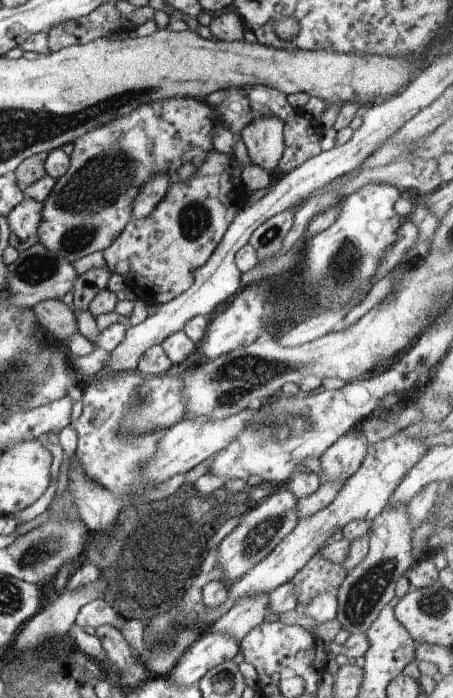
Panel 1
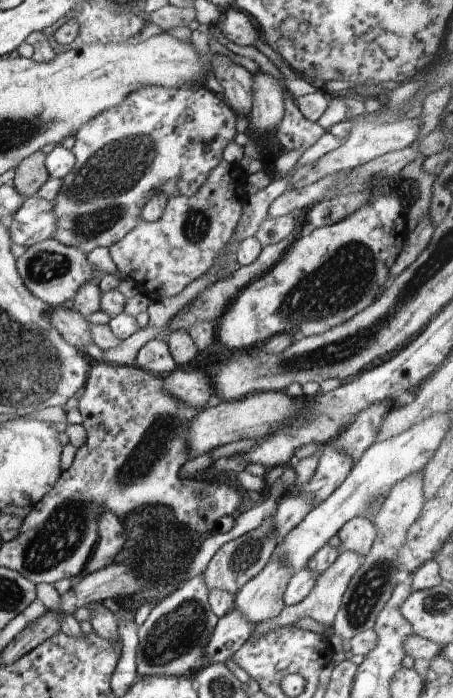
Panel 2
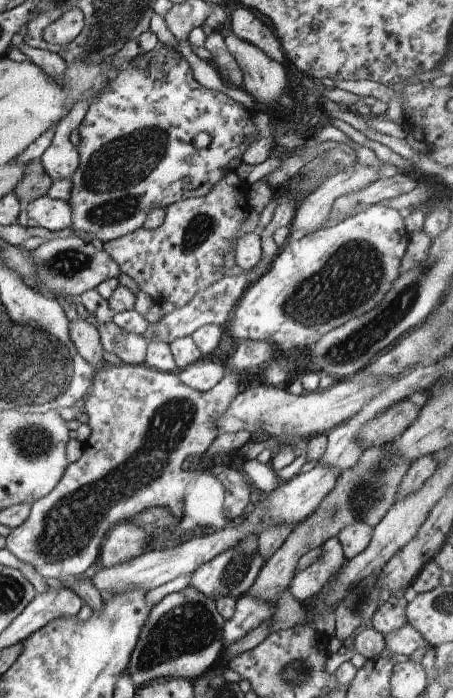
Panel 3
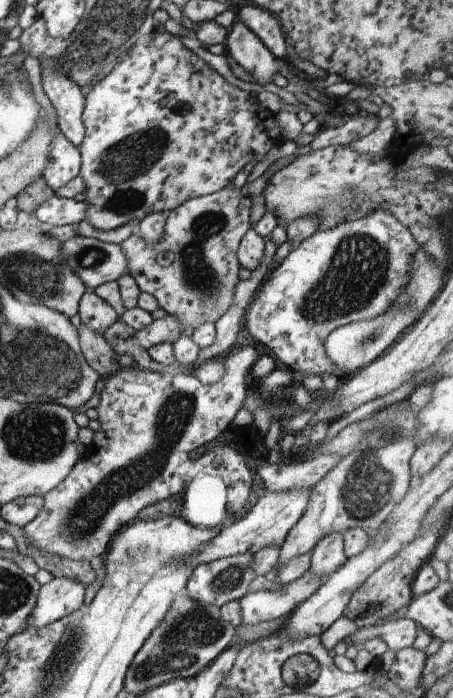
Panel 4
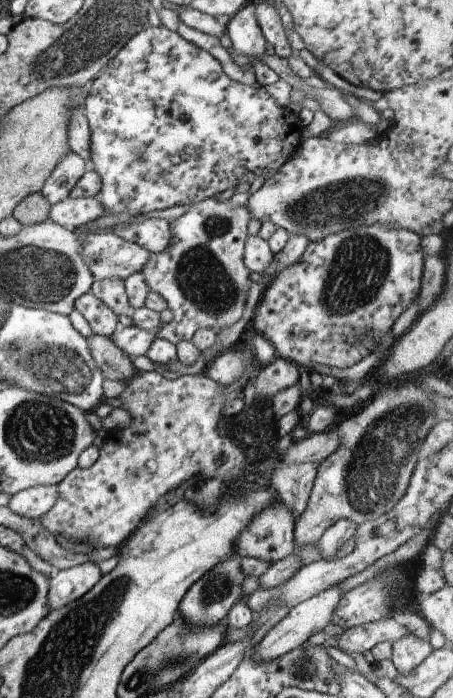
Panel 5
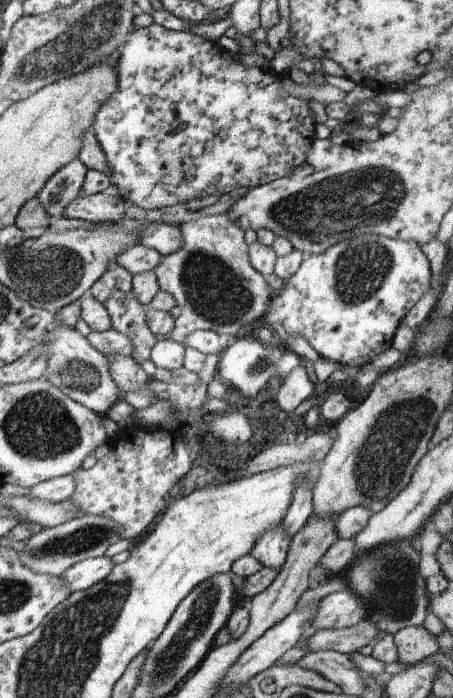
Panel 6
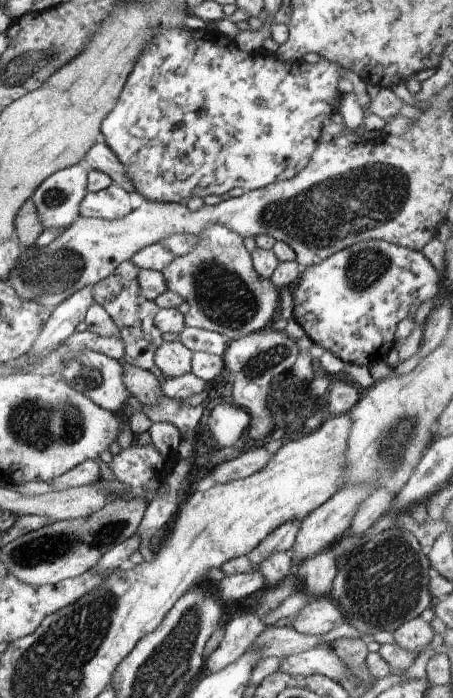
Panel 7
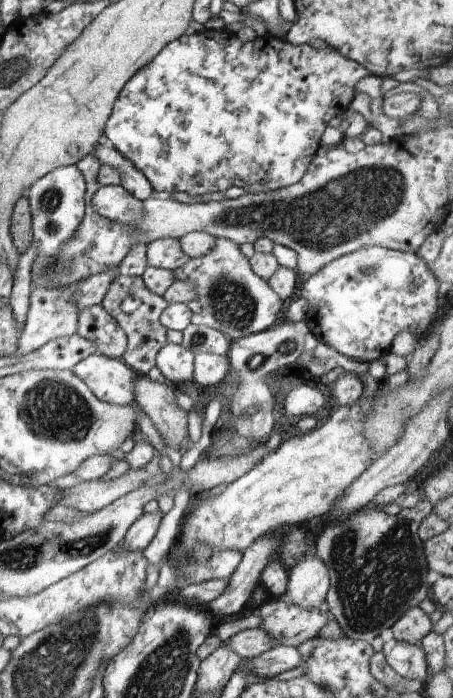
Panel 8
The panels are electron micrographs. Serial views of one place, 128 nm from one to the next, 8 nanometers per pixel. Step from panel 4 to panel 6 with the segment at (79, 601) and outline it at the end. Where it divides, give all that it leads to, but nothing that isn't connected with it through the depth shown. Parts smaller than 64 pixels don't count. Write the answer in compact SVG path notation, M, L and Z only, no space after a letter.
M102 555L101 557L83 560L76 566L68 568L66 574L62 574L60 578L63 580L63 584L66 584L66 588L74 593L86 590L102 582L102 580L106 580L115 566L112 558Z

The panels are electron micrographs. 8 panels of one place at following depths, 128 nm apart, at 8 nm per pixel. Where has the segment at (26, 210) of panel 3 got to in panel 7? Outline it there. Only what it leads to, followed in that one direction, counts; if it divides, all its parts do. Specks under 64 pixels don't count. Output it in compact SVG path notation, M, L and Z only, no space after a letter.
M117 185L88 193L80 202L80 215L114 220L128 216L134 209L130 193Z

